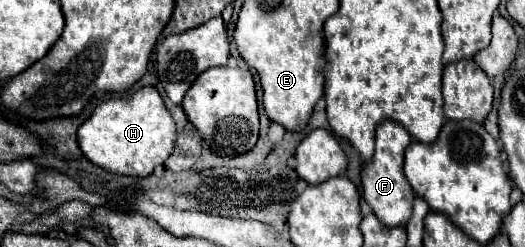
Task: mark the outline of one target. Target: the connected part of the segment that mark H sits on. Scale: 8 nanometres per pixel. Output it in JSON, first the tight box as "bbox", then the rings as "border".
{"bbox":[77,86,177,176],"border":[[[143,86],[127,98],[101,102],[77,132],[77,142],[93,164],[125,176],[149,176],[157,164],[163,164],[171,156],[175,140],[177,126],[153,86]]]}

